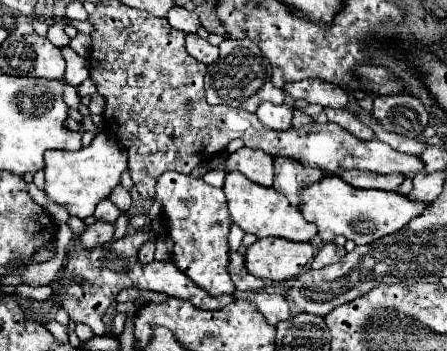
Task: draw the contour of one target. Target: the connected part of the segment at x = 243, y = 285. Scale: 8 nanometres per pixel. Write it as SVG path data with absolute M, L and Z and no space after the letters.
M231 250L231 260L229 260L229 274L237 286L237 290L251 290L251 292L259 292L265 288L265 280L249 274L247 266L245 266L245 258L239 256L237 252Z

